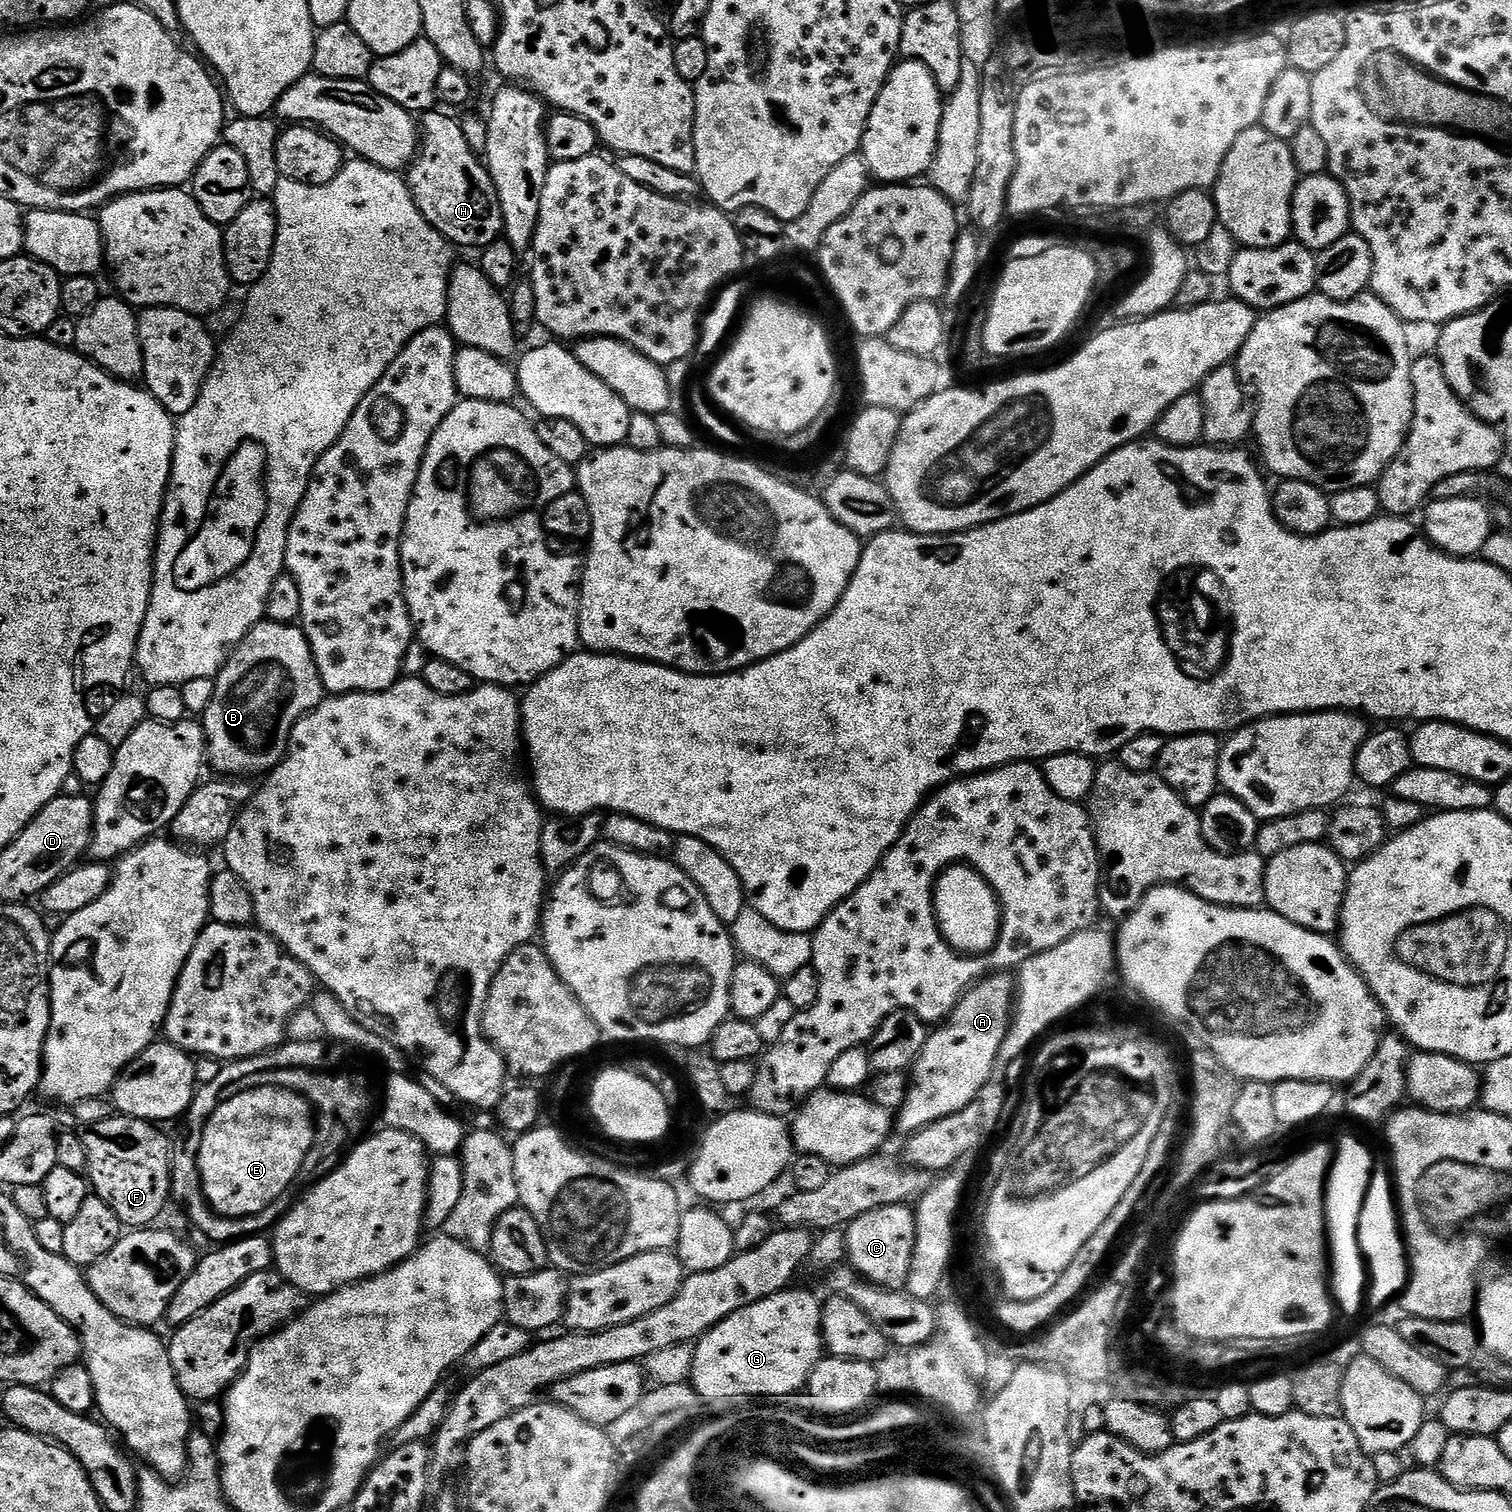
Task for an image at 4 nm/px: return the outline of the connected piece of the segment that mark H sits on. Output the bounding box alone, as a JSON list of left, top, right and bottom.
[406,110,504,248]

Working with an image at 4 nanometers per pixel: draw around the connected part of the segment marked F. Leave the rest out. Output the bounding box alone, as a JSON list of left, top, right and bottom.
[79,1114,172,1230]

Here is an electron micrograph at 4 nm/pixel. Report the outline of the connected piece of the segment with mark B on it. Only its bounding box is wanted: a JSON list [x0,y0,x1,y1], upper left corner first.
[202,622,326,778]

